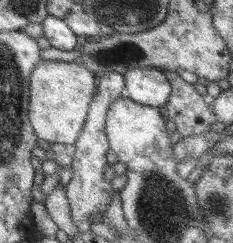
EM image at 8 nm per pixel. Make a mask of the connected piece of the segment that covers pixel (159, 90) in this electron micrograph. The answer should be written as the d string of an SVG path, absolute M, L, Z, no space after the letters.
M141 67L130 69L126 76L126 95L137 103L165 110L174 95L174 88L163 70Z

